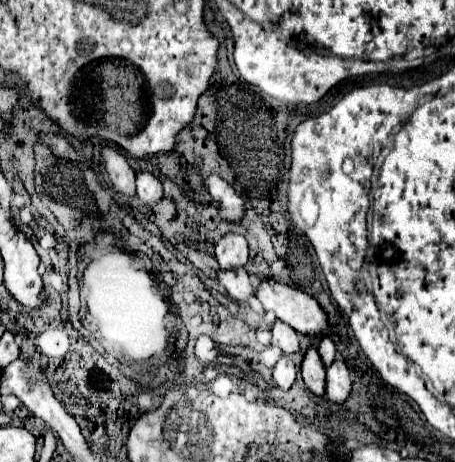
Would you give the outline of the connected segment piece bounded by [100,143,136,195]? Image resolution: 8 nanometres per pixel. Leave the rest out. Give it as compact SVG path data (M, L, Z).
M100 143L100 153L106 165L106 171L110 175L112 187L118 193L124 195L134 195L136 193L136 185L134 185L134 169L128 165L126 157L110 143Z

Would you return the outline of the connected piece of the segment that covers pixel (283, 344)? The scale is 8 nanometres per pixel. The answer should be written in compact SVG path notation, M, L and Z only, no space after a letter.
M276 319L270 331L272 331L272 345L274 345L274 347L280 347L286 355L296 353L296 351L300 349L298 333L296 333L292 327L288 327L284 321Z

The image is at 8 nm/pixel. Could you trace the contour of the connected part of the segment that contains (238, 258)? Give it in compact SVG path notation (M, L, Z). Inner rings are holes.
M226 233L214 243L214 249L220 267L242 267L248 261L248 243L244 235Z

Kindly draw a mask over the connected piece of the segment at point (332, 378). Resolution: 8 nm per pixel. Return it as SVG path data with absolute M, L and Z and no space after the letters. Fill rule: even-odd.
M340 359L332 361L332 365L326 367L326 397L334 403L342 403L348 397L350 387L352 379L346 363Z

